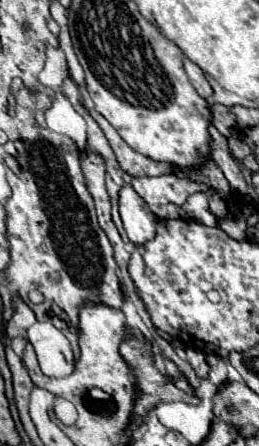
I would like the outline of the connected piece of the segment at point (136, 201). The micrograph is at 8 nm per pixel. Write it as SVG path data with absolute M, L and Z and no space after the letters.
M125 183L119 191L119 215L131 243L141 245L155 237L157 217L129 183Z

